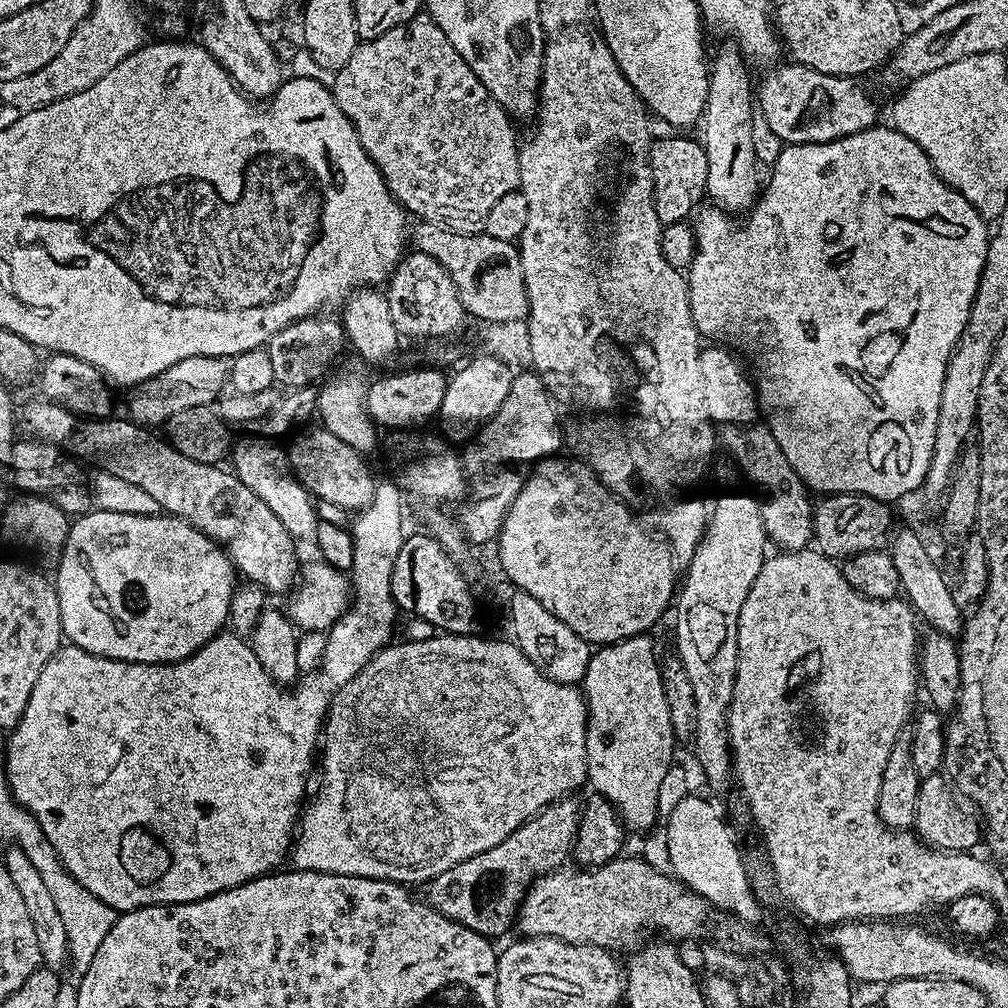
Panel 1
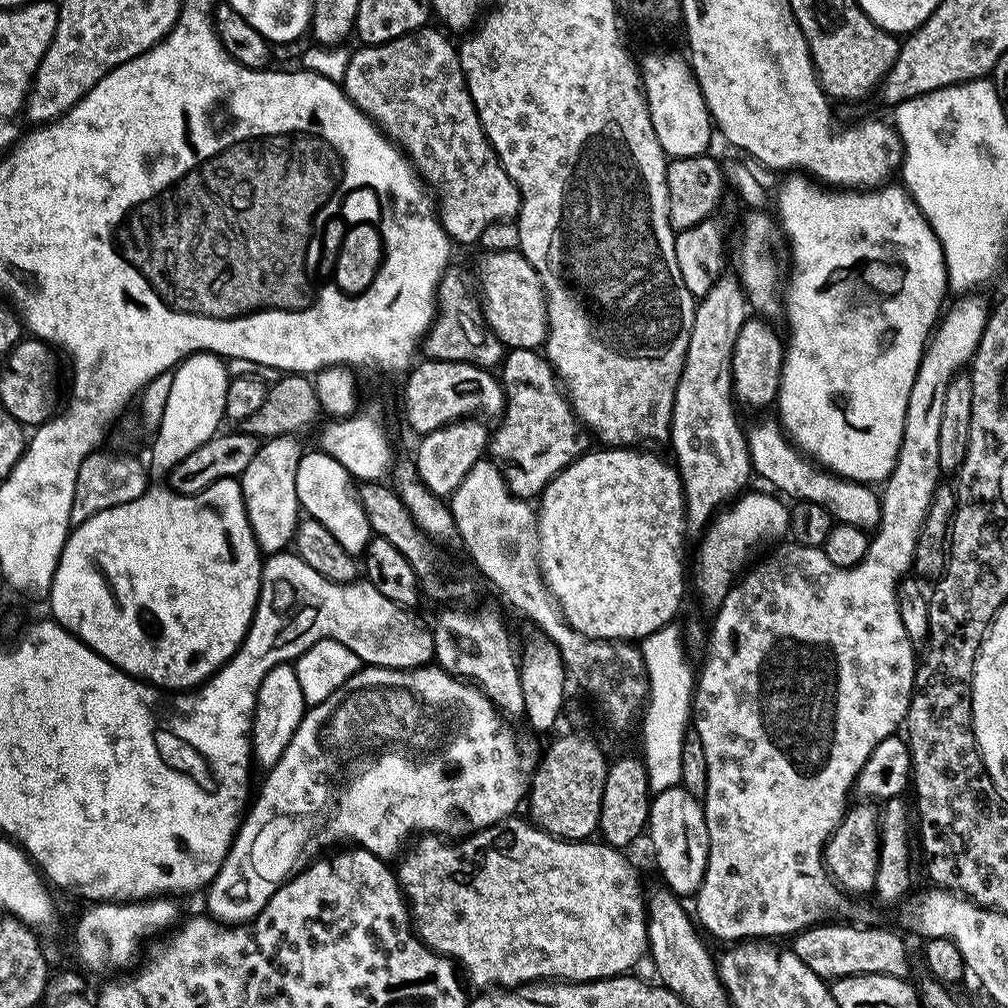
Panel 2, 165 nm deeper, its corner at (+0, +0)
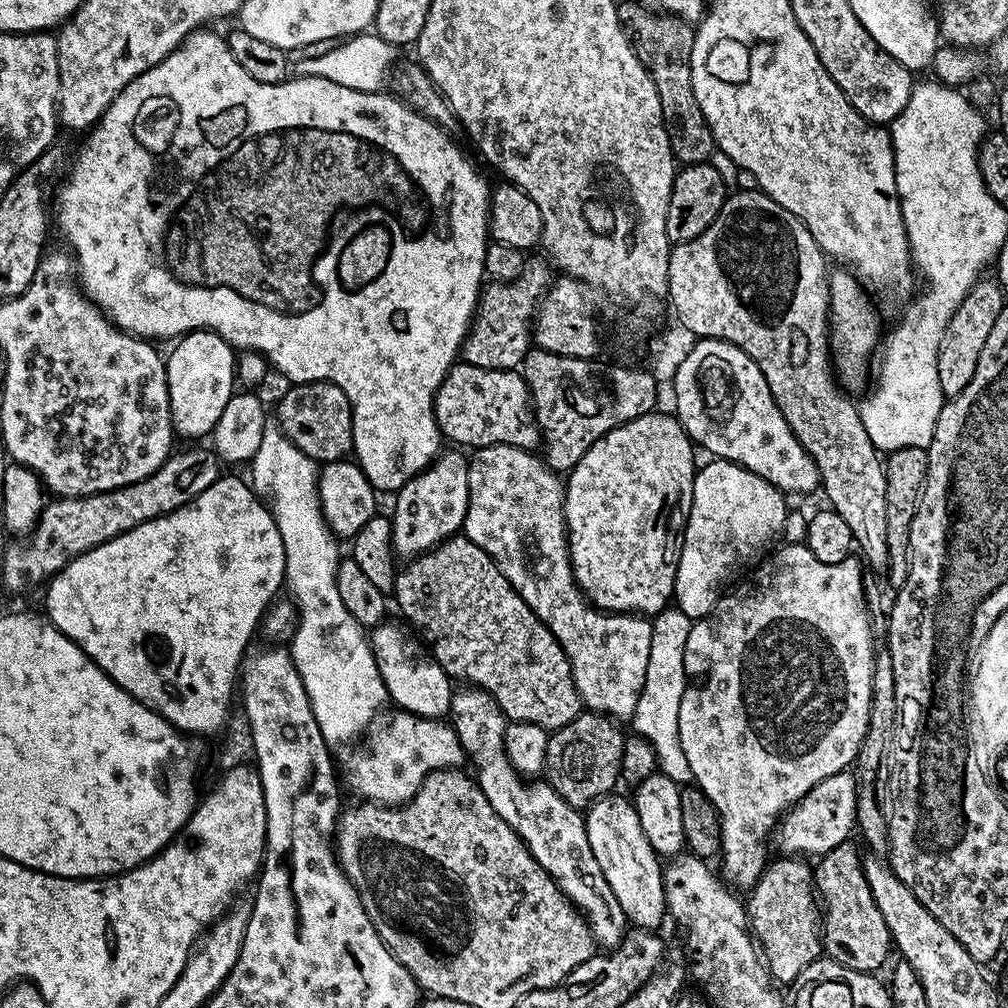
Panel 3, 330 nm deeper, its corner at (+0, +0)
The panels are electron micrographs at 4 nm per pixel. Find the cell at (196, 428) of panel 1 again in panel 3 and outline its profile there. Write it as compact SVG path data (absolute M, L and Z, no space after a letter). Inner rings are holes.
M323 378L309 384L296 384L284 392L284 397L276 404L275 423L280 433L302 454L306 454L321 465L345 459L352 452L352 407L350 398L337 386Z

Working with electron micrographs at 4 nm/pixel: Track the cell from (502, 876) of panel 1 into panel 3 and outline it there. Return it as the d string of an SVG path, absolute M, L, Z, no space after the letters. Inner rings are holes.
M591 710L581 711L570 723L555 729L548 737L543 779L570 806L587 810L595 800L607 796L620 780L620 763L625 733L619 732L617 721Z

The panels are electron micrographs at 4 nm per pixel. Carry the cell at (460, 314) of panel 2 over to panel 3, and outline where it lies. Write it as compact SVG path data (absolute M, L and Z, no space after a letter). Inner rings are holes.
M540 256L527 257L524 273L518 279L483 285L468 334L464 337L463 363L485 370L516 370L523 365L528 349L534 344L532 325L536 309L554 283L553 265Z

